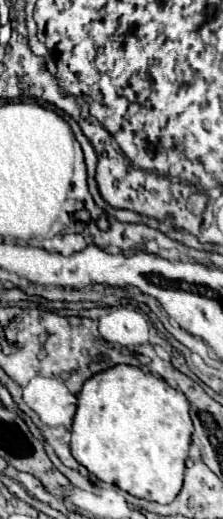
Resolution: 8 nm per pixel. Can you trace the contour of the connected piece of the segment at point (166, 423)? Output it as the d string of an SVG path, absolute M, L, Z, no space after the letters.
M115 365L85 381L77 395L79 407L71 425L71 453L89 469L95 477L105 483L117 485L133 497L171 503L183 487L183 471L187 449L191 443L193 421L189 417L189 401L183 393L169 387L163 379L143 373L139 367Z

